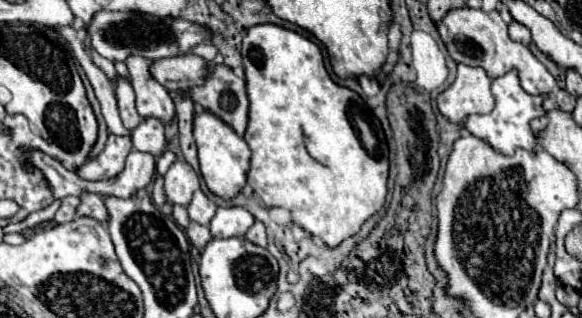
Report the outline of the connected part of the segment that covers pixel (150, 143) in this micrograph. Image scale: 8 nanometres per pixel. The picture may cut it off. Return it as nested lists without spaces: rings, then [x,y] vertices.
[[[143,119],[139,127],[131,133],[131,141],[137,151],[159,157],[165,147],[165,127],[157,119]]]

